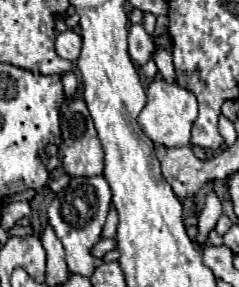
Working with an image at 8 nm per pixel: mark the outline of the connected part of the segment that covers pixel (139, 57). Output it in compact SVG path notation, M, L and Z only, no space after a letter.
M130 24L128 26L128 52L132 56L132 60L142 66L144 62L148 62L152 58L152 38L146 34L142 24Z

